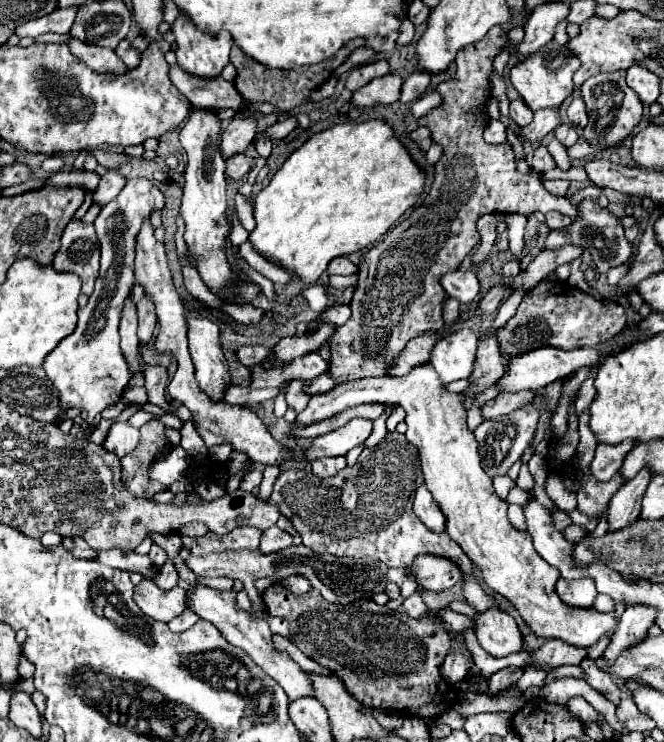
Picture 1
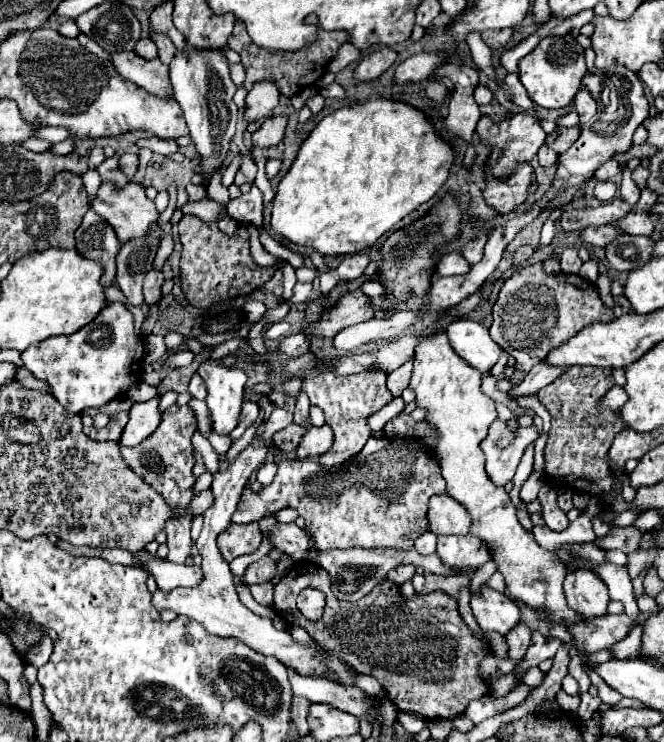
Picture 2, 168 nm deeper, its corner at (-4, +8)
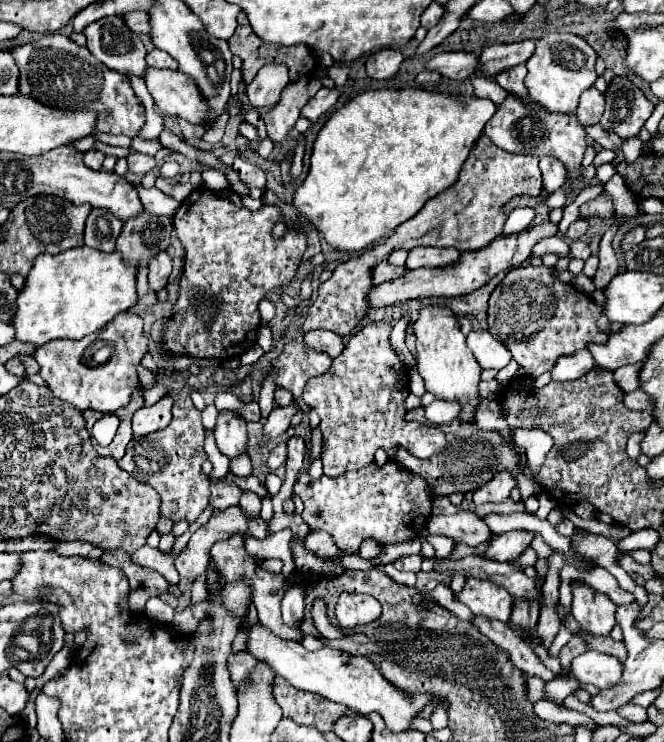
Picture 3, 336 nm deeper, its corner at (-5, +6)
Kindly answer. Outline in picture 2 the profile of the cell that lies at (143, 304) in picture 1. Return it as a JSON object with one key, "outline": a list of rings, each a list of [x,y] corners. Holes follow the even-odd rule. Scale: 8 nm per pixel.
{"outline":[[[149,270],[145,274],[145,284],[143,284],[143,296],[147,306],[157,306],[161,300],[161,286],[163,286],[163,274],[161,270]]]}

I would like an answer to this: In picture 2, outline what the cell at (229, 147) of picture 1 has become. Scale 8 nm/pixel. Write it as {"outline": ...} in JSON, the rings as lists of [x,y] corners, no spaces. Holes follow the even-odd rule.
{"outline":[[[263,80],[257,82],[251,92],[247,94],[247,104],[245,104],[245,120],[247,122],[257,122],[263,120],[271,114],[271,110],[279,104],[279,90],[273,82]]]}

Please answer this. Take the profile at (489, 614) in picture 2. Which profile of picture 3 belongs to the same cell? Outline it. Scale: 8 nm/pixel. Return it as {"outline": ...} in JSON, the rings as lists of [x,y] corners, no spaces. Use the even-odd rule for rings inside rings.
{"outline":[[[466,576],[466,584],[454,598],[466,604],[474,614],[484,614],[488,618],[498,618],[500,622],[510,622],[512,596],[488,580]]]}

